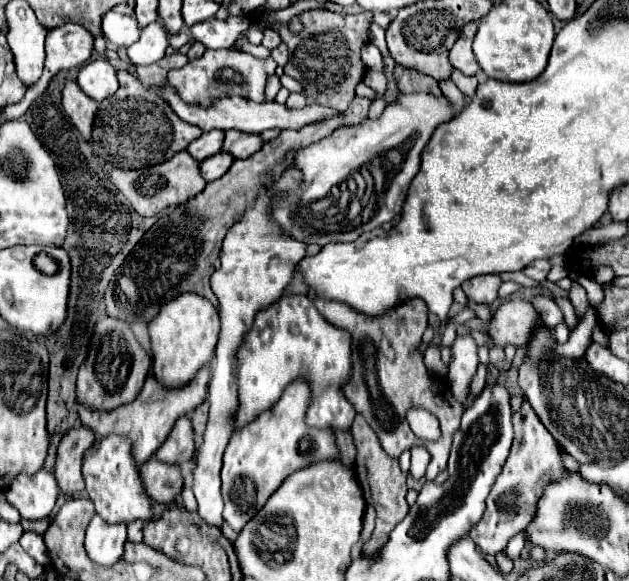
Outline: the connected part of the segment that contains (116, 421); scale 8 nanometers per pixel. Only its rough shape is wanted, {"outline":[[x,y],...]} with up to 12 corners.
{"outline":[[209,366],[179,390],[147,376],[141,394],[111,412],[79,406],[97,436],[121,434],[137,464],[207,394]]}

